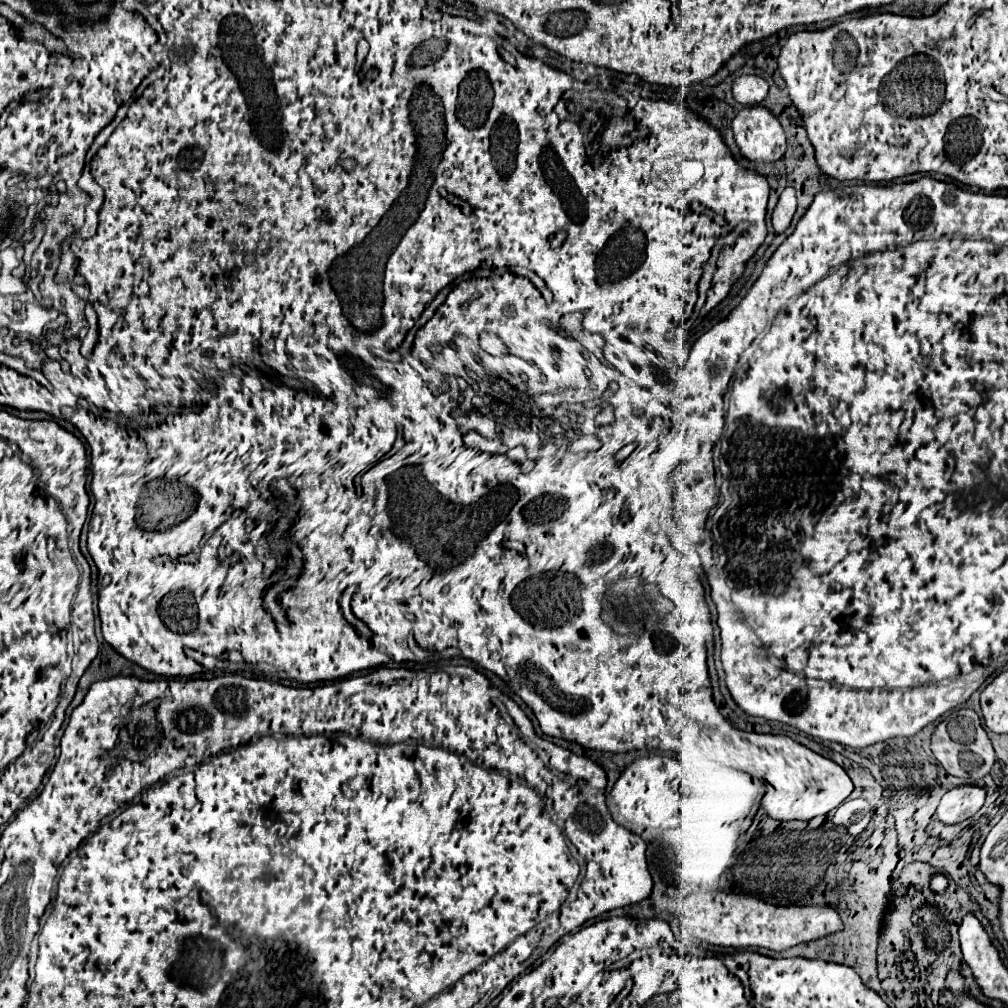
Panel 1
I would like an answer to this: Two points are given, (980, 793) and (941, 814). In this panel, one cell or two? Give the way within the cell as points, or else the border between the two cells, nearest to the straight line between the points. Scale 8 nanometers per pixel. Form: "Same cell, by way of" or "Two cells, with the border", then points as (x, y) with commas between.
Same cell, by way of (958, 810)

